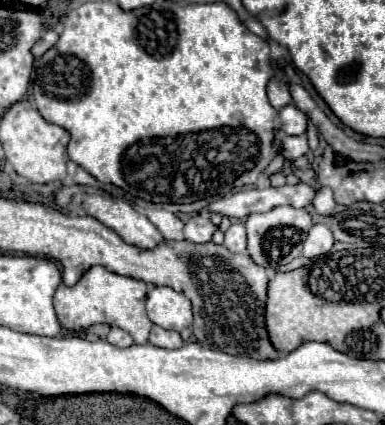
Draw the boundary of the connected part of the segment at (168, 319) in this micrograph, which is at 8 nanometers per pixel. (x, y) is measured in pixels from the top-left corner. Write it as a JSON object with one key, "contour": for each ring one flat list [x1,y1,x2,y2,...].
{"contour":[[151,287,147,295,149,319,169,331,183,331,193,325,191,301,171,287]]}

